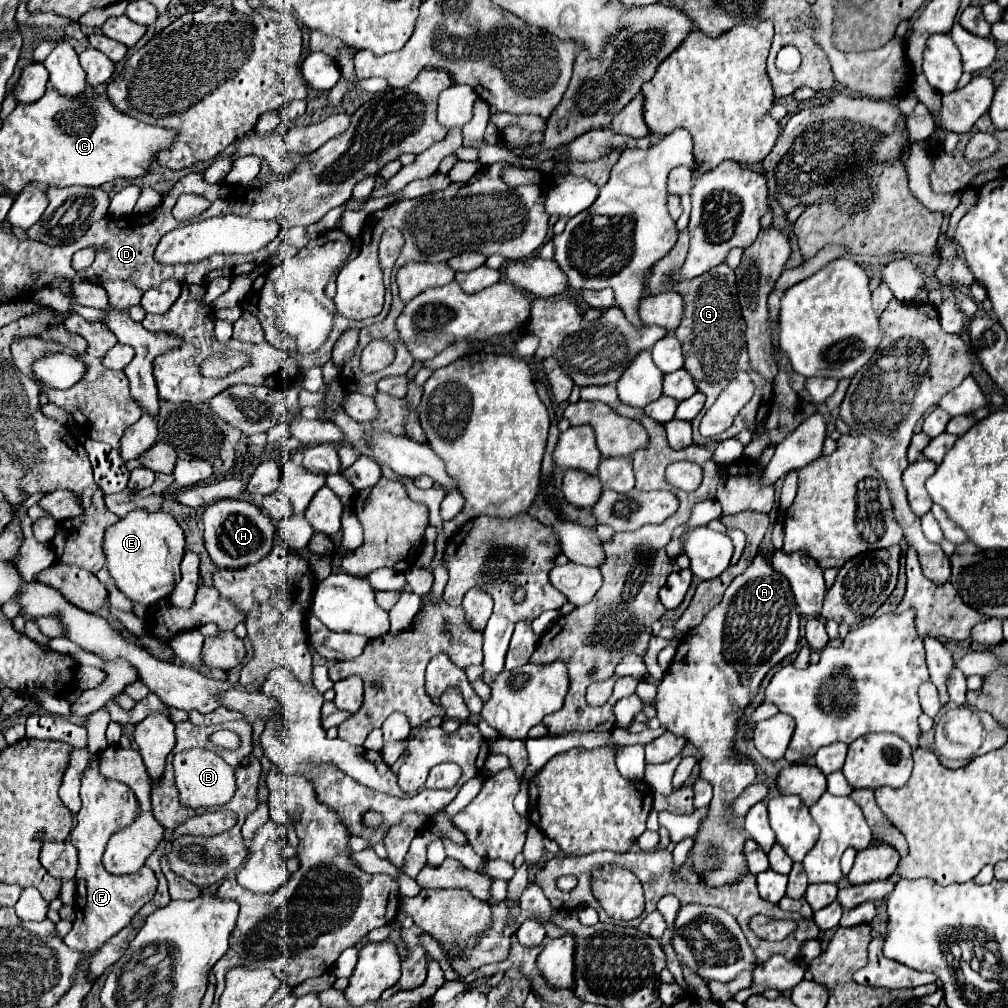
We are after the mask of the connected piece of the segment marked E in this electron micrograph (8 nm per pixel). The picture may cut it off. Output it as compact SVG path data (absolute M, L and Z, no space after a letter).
M145 508L129 512L105 530L101 548L115 586L131 602L151 606L161 598L167 598L181 580L179 564L185 554L185 534L179 522L167 512L149 512Z

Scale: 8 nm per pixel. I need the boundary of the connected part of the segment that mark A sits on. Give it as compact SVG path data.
M759 554L751 562L751 566L731 582L731 586L723 594L723 600L713 610L709 610L709 614L705 614L703 622L683 636L675 654L675 662L671 664L661 684L657 686L657 700L653 706L657 710L657 718L661 726L679 736L685 736L689 742L693 742L699 748L701 752L699 778L713 786L713 800L709 804L709 812L701 820L693 848L689 850L687 856L687 864L693 866L701 882L709 888L731 884L737 880L737 876L741 878L745 872L749 874L747 860L743 854L747 832L743 828L733 828L731 806L745 792L745 788L755 782L757 774L749 762L737 760L733 756L735 722L741 718L743 708L755 696L763 676L797 648L797 640L799 640L799 612L793 592L787 584L787 578L775 572L767 564L765 556Z

